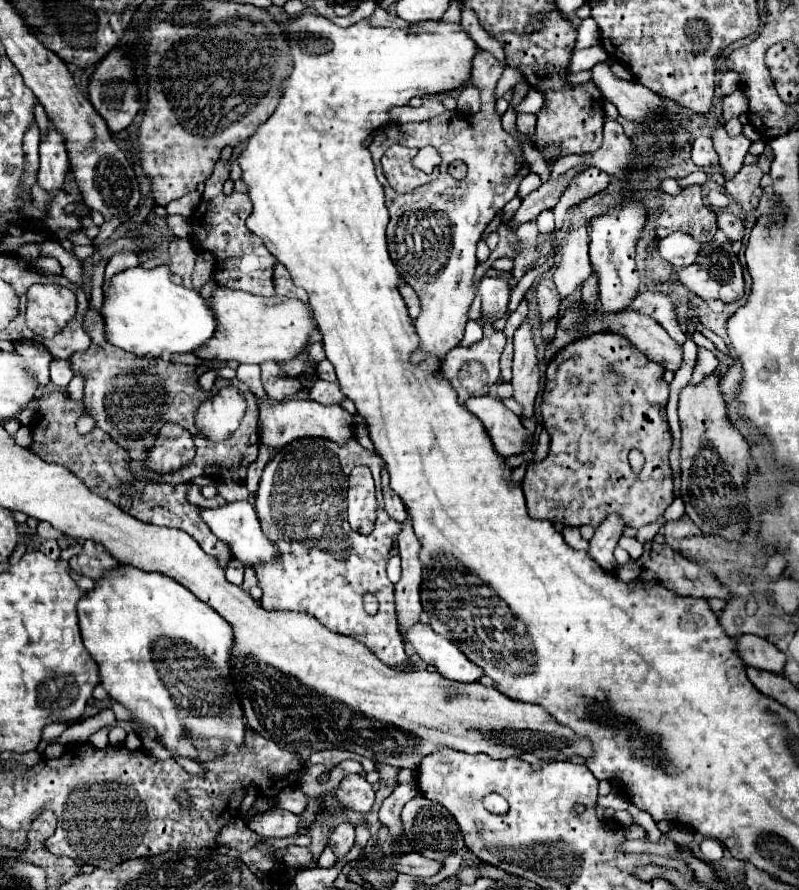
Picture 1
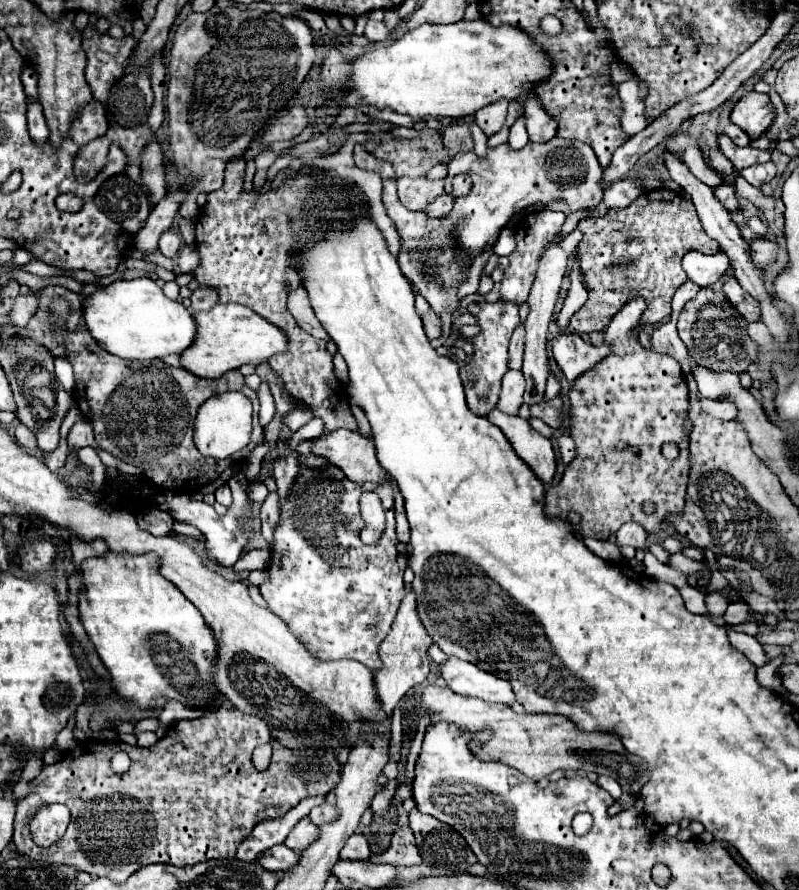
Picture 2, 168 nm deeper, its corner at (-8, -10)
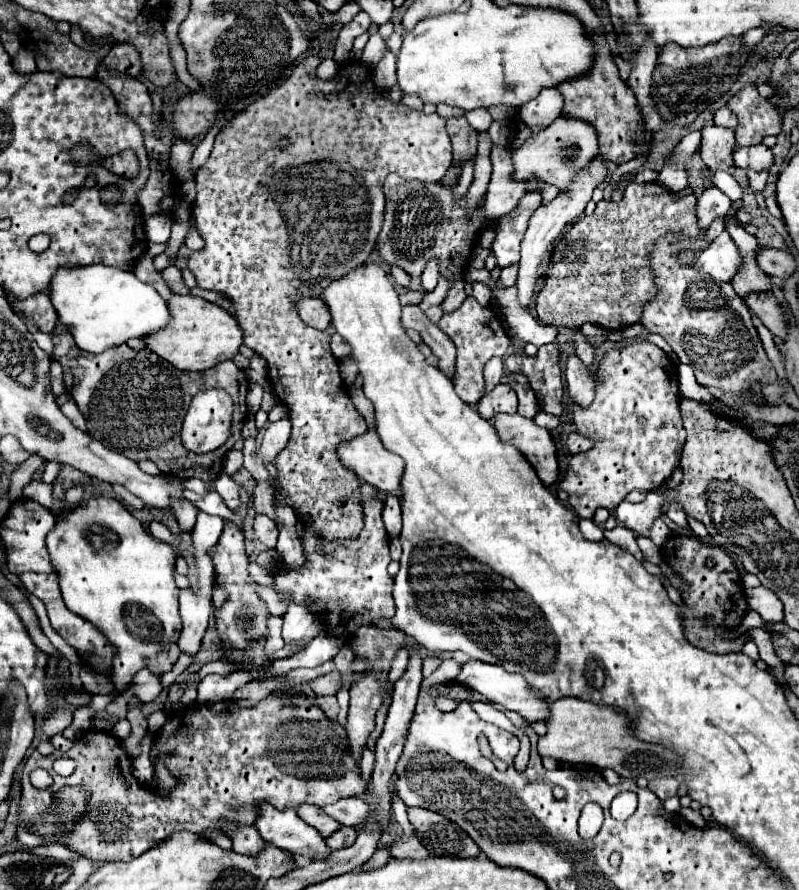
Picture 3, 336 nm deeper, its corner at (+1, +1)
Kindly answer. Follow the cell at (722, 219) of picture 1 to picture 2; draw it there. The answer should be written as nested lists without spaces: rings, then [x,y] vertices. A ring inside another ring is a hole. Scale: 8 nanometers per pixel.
[[[757,237],[757,239],[753,239],[753,241],[749,243],[751,259],[753,259],[753,263],[755,263],[759,269],[763,269],[767,263],[771,263],[771,261],[775,259],[775,251],[777,251],[775,243],[769,241],[769,239],[765,239],[765,237]]]

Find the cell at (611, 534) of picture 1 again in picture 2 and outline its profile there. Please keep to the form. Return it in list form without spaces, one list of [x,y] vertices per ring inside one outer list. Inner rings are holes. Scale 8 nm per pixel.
[[[625,523],[619,527],[619,531],[615,533],[615,539],[617,539],[617,545],[619,547],[625,547],[625,545],[631,545],[631,547],[645,547],[647,543],[647,533],[641,525],[637,523]]]

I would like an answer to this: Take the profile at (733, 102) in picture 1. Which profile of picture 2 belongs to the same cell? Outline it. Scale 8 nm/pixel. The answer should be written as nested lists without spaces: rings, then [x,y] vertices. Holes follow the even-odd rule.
[[[747,91],[733,107],[731,111],[731,123],[735,123],[737,127],[741,127],[751,139],[759,137],[765,133],[765,129],[769,129],[769,121],[773,121],[773,105],[769,101],[769,97],[765,93],[755,93],[755,91]]]

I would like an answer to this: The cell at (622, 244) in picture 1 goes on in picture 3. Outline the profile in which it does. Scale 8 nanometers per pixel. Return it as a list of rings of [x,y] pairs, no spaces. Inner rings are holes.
[[[632,342],[628,346],[622,346],[620,350],[610,350],[606,354],[606,358],[600,362],[598,366],[598,374],[600,374],[600,382],[596,382],[596,398],[594,402],[588,406],[588,408],[580,408],[580,406],[574,406],[574,424],[578,426],[578,434],[594,440],[594,448],[588,450],[588,452],[582,452],[582,454],[576,454],[568,466],[568,472],[564,476],[564,480],[560,482],[560,490],[566,490],[570,494],[570,508],[580,516],[580,518],[592,518],[596,508],[608,508],[608,510],[614,510],[628,492],[632,490],[640,490],[640,492],[650,492],[650,490],[656,490],[660,488],[674,472],[674,468],[678,466],[678,450],[684,446],[684,438],[686,438],[686,430],[682,426],[682,418],[680,418],[680,406],[678,406],[678,374],[676,374],[676,368],[674,364],[670,362],[670,358],[654,344],[644,344],[644,342]]]

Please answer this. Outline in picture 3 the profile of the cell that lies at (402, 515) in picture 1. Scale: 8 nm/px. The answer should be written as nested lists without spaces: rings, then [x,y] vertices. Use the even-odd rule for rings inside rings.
[[[388,496],[384,510],[382,510],[382,518],[386,524],[386,532],[390,534],[390,538],[400,536],[402,530],[402,512],[400,512],[400,500],[396,496]]]

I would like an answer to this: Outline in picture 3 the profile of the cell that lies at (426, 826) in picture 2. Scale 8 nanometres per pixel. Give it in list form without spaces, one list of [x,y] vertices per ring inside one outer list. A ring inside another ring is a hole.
[[[408,808],[408,818],[416,826],[422,844],[432,856],[474,858],[482,852],[460,826],[438,812],[426,808]]]

